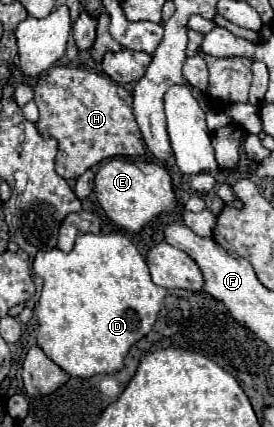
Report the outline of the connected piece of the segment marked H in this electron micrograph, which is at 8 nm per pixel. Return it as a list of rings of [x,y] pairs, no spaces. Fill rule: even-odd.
[[[56,65],[38,79],[34,103],[40,109],[38,131],[58,142],[55,170],[64,179],[76,179],[108,157],[144,155],[142,135],[132,113],[132,95],[106,75]]]

